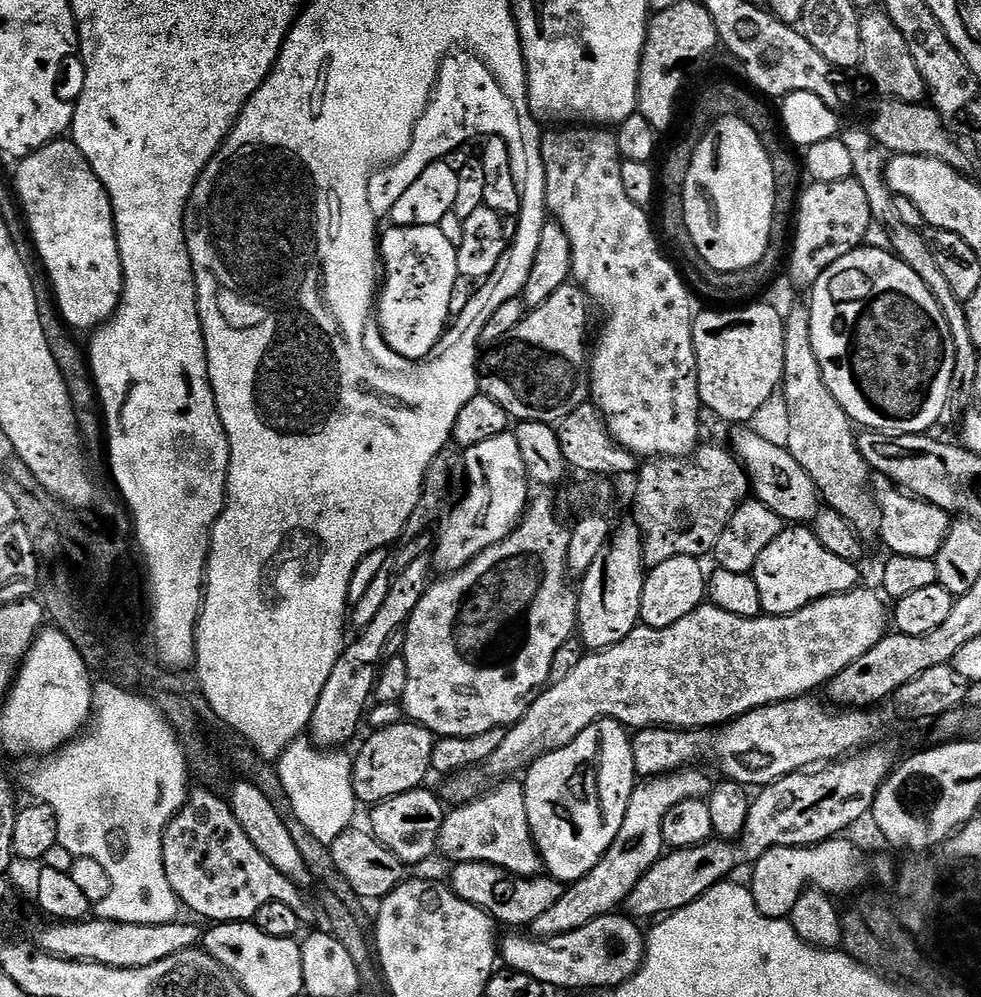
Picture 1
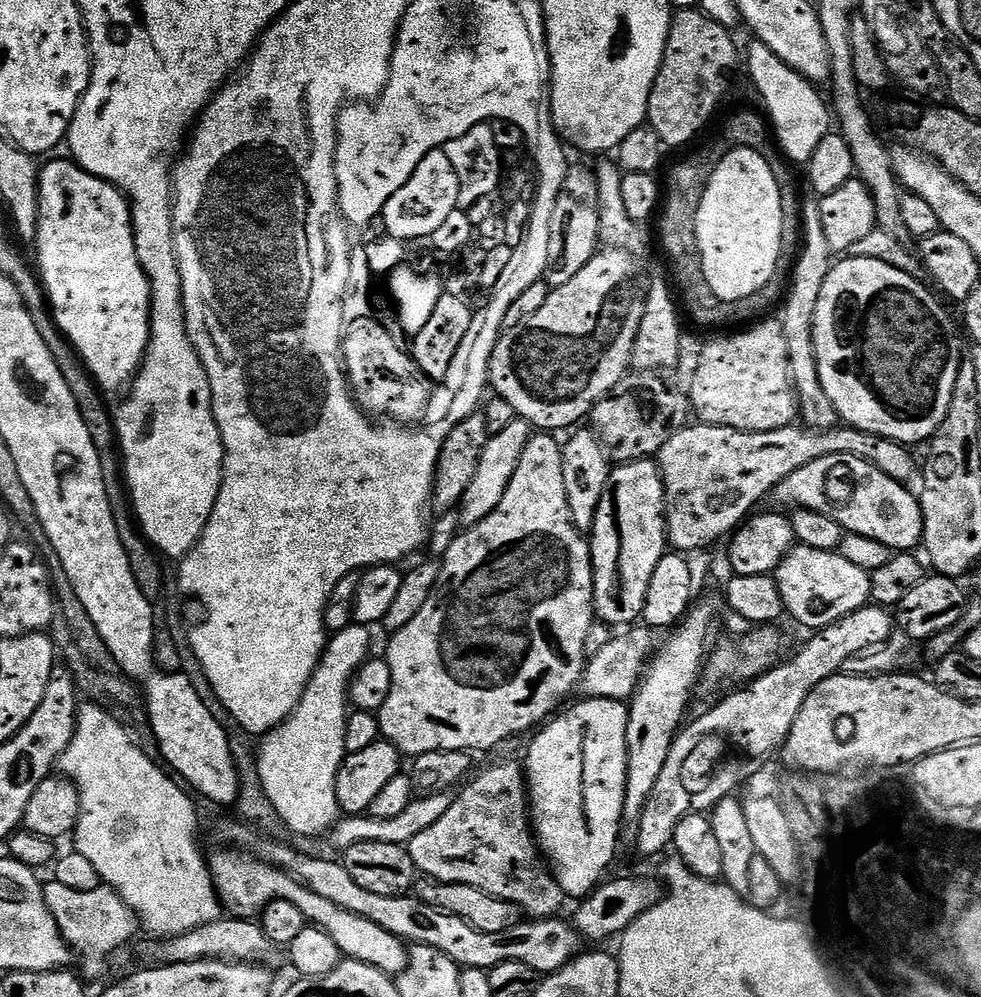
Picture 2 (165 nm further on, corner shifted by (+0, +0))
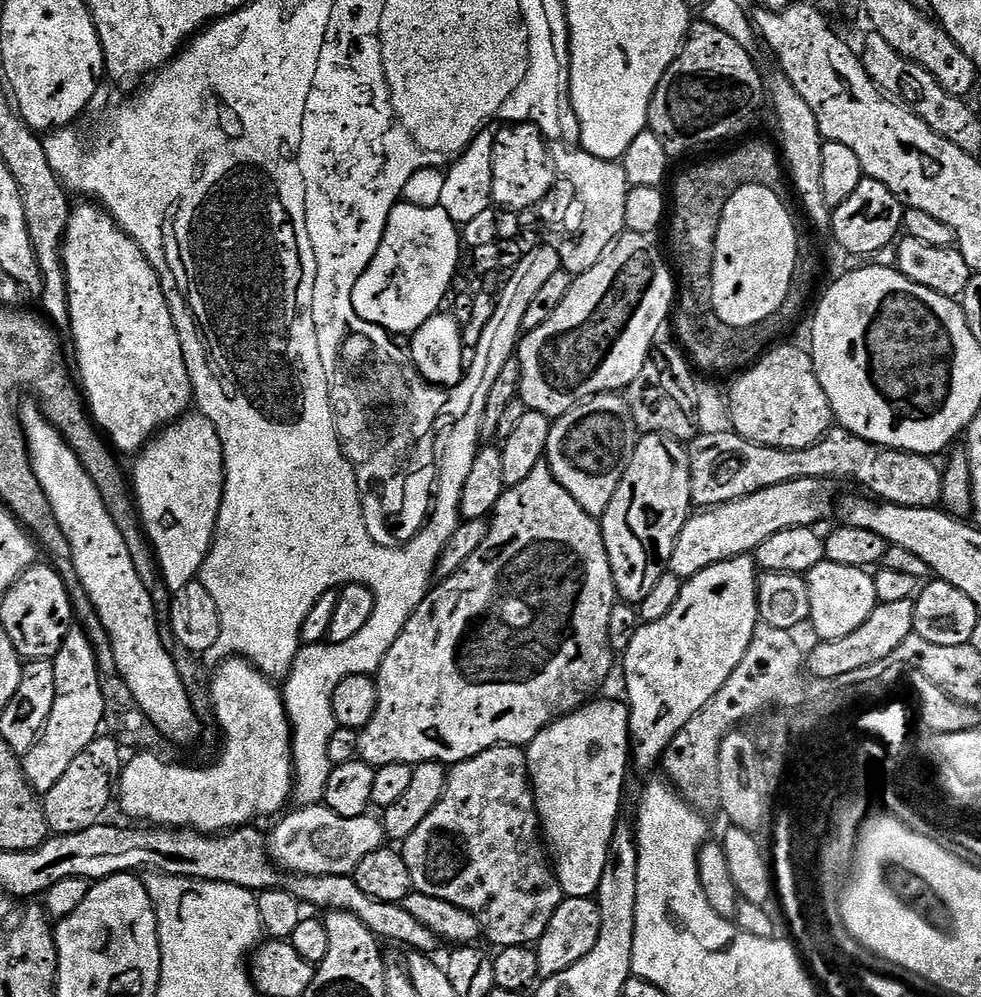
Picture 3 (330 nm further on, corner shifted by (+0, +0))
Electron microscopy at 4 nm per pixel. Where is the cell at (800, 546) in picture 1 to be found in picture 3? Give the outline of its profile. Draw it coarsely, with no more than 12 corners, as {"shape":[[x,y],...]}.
{"shape":[[823,560],[806,573],[817,638],[854,634],[874,575]]}

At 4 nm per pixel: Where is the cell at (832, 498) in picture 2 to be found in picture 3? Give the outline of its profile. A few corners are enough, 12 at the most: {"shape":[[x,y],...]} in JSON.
{"shape":[[829,481],[775,484],[693,511],[667,571],[683,582],[819,525]]}

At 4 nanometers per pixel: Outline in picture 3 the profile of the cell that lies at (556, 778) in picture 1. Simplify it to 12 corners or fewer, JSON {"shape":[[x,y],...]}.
{"shape":[[623,699],[526,745],[565,897],[595,897],[630,768]]}

